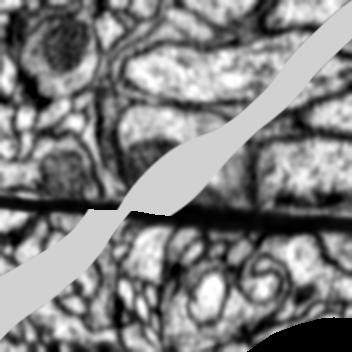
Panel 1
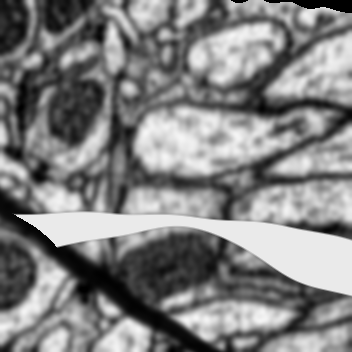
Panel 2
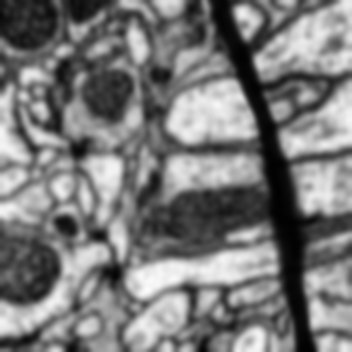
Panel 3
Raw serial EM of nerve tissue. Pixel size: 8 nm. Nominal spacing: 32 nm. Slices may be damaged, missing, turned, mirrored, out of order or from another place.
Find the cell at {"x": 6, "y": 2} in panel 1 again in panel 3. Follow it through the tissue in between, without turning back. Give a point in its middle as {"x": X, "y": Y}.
{"x": 66, "y": 52}

